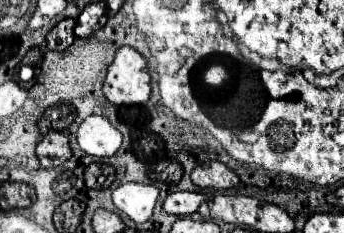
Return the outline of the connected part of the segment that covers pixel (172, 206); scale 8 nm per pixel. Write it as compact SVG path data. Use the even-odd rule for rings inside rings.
M179 191L179 193L171 193L167 195L163 209L171 215L191 215L199 209L199 205L203 201L207 201L209 195L205 193L197 193L197 191Z

